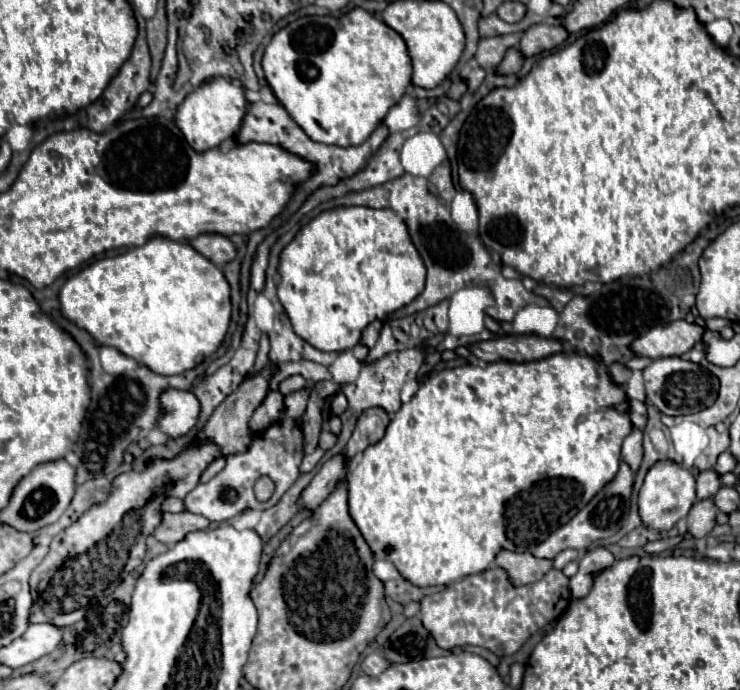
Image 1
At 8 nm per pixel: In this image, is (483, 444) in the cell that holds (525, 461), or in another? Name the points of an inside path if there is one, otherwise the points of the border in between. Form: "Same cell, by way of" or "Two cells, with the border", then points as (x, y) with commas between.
Same cell, by way of (511, 456), (501, 447)

